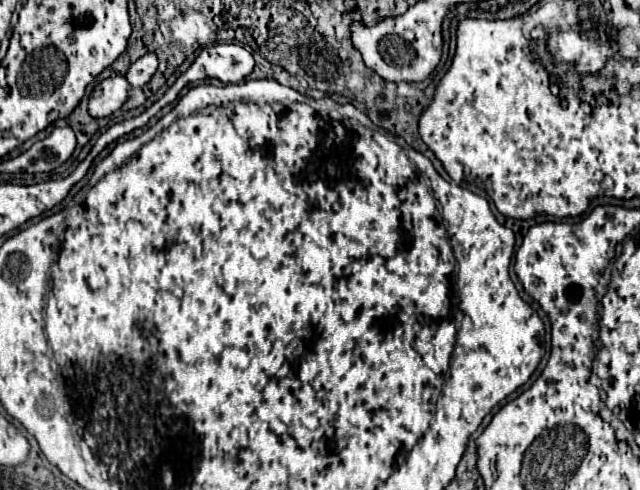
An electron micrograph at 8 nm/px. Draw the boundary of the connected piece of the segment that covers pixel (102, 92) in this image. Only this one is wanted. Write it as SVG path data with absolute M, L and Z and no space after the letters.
M114 76L108 80L102 80L94 86L90 100L88 100L88 112L94 118L104 118L116 112L128 98L130 84L122 76Z

